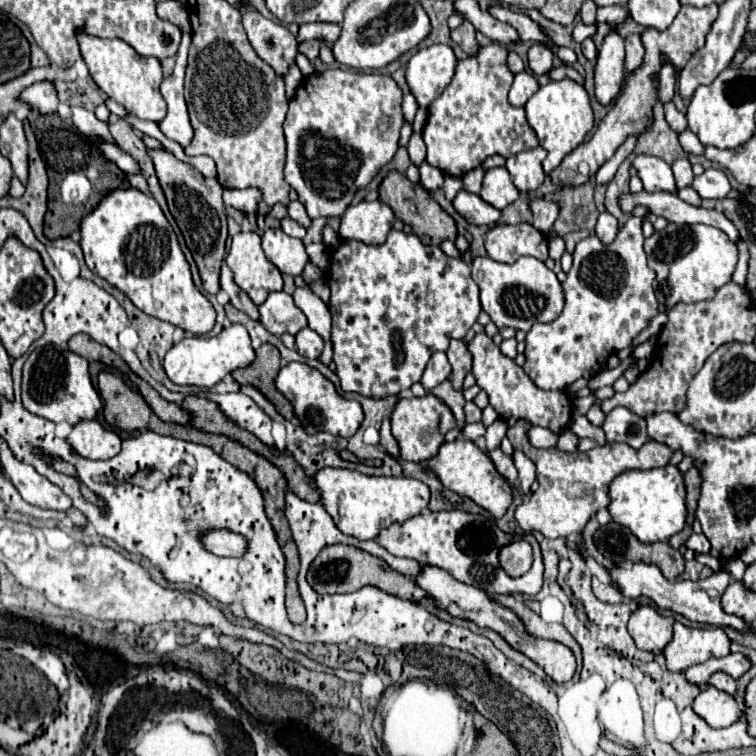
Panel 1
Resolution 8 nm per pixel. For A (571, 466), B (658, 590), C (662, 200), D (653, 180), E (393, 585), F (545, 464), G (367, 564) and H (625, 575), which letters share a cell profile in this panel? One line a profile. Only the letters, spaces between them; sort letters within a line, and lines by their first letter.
A F
B H
C
D
E G

